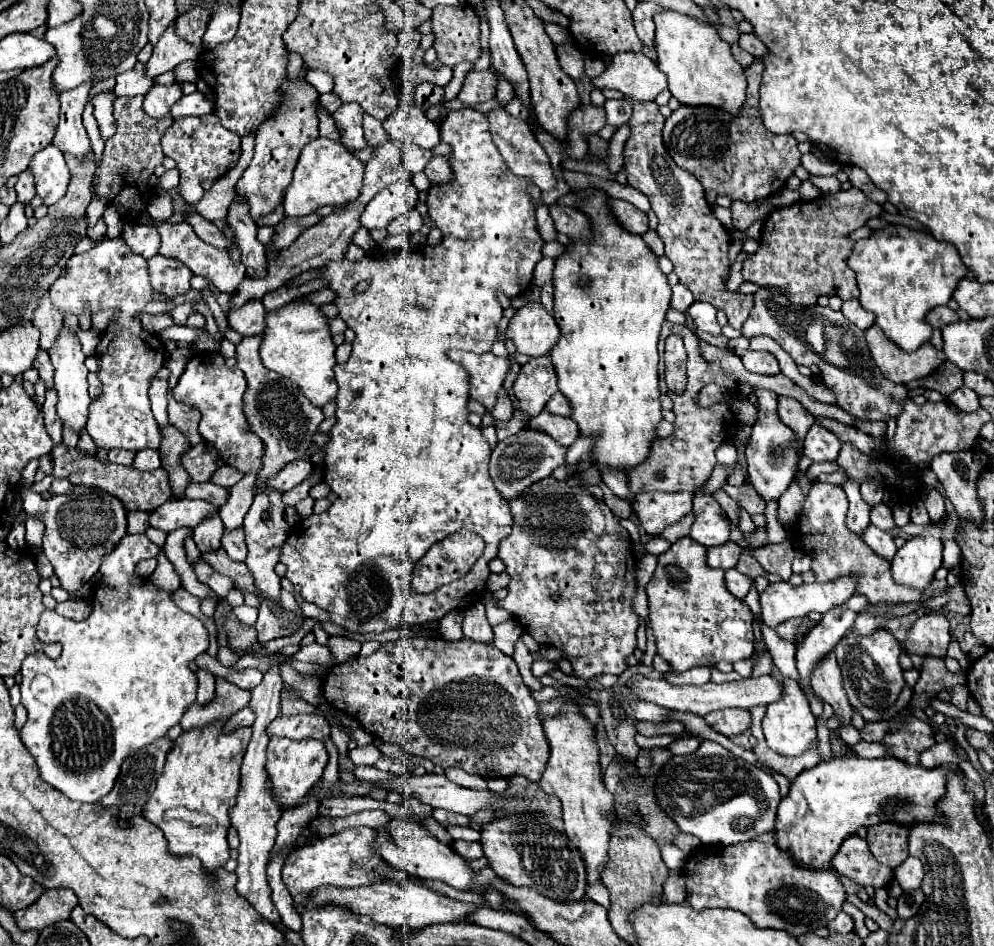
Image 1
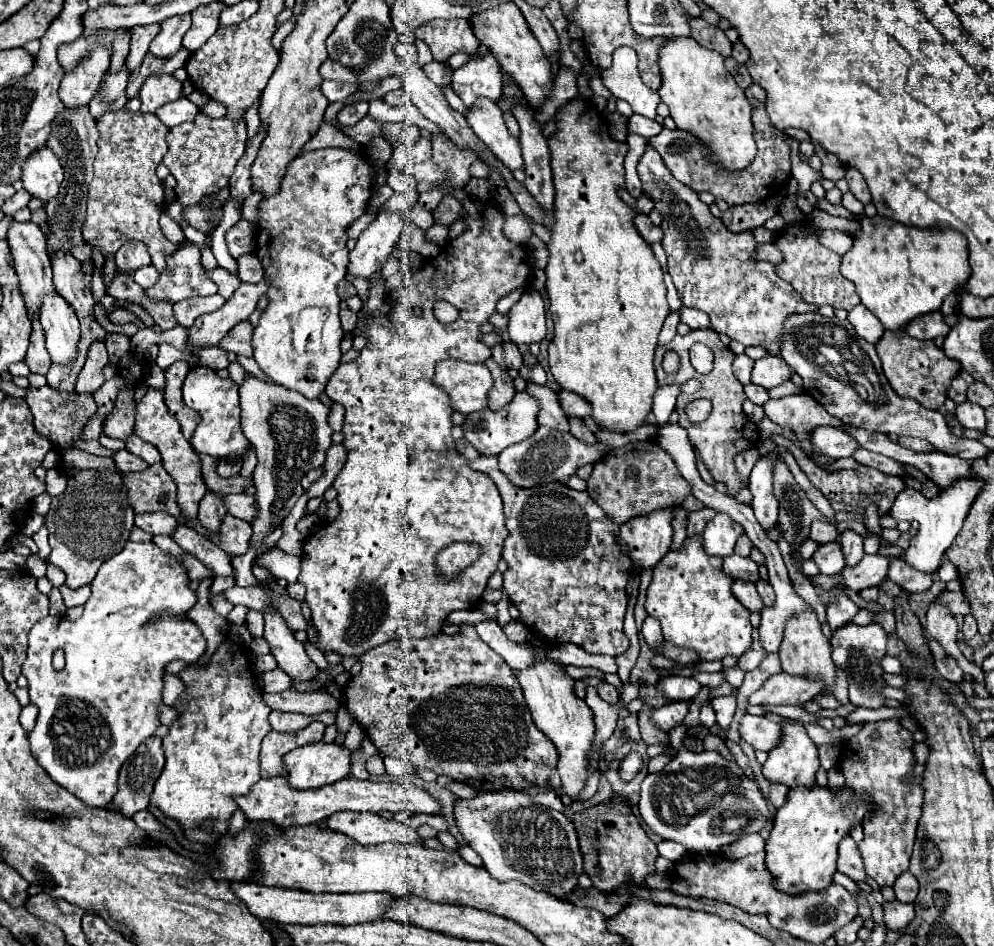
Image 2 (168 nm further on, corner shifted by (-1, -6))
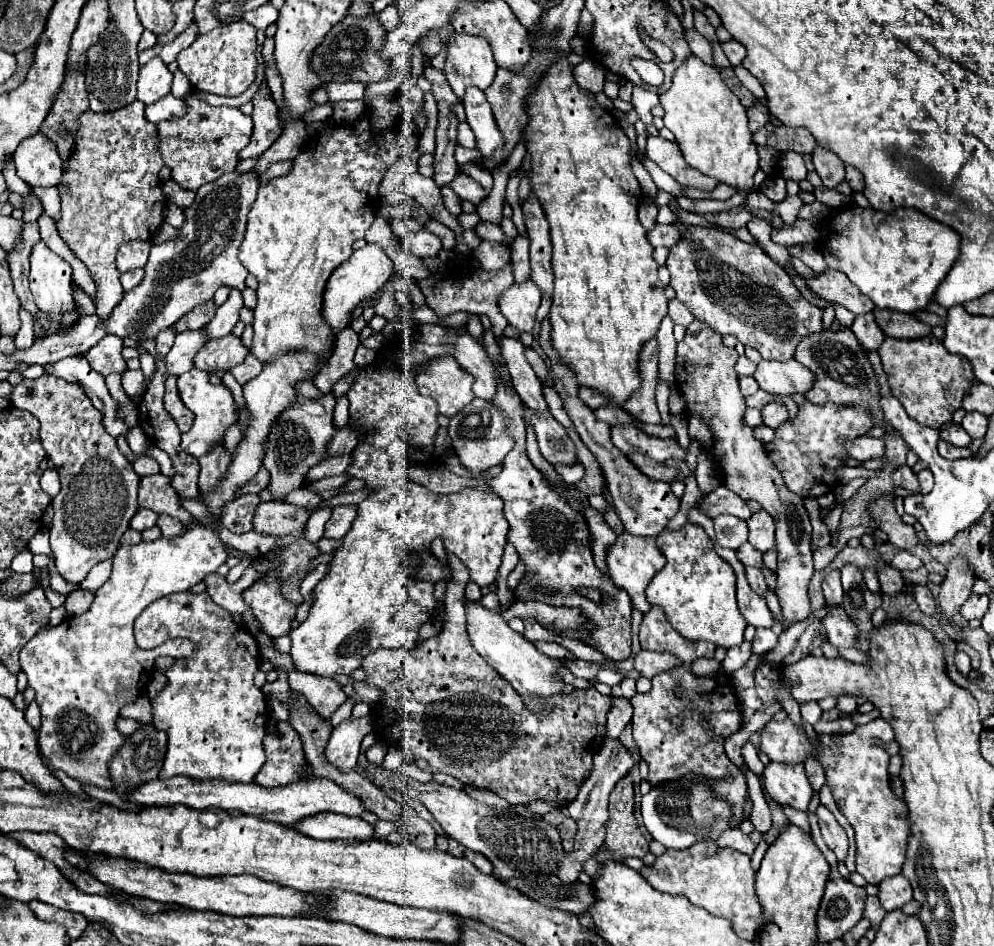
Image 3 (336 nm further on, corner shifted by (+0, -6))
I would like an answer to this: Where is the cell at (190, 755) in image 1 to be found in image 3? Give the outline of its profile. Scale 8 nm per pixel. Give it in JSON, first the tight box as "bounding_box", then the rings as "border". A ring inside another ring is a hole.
{"bounding_box":[135,593,267,783],"border":[[[175,593],[153,601],[135,621],[135,639],[139,647],[155,647],[167,639],[183,637],[195,643],[195,653],[185,659],[175,659],[173,667],[165,671],[167,685],[151,699],[153,725],[169,735],[167,755],[159,777],[187,775],[193,779],[223,779],[249,783],[263,767],[263,737],[267,725],[267,699],[261,689],[253,685],[253,675],[259,665],[257,639],[233,621],[233,615],[213,603],[209,593]]]}

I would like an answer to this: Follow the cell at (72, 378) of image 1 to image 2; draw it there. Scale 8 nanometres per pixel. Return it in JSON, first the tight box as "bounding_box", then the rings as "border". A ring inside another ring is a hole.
{"bounding_box":[40,293,80,365],"border":[[[56,293],[46,297],[40,317],[42,329],[46,333],[46,349],[52,363],[70,365],[78,359],[80,323],[74,309]]]}

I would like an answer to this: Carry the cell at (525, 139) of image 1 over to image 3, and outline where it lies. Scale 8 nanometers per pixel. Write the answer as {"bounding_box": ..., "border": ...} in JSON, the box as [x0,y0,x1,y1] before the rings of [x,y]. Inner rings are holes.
{"bounding_box":[461,87,503,157],"border":[[[467,87],[461,103],[465,107],[467,123],[477,137],[477,147],[483,153],[483,157],[503,147],[503,135],[499,133],[499,127],[493,121],[493,113],[491,113],[491,107],[487,105],[485,93],[481,89]]]}

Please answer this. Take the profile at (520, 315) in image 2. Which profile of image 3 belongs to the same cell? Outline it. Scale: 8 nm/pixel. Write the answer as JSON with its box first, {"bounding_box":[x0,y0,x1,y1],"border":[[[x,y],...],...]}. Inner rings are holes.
{"bounding_box":[499,279,541,331],"border":[[[531,279],[523,283],[513,283],[499,297],[501,313],[519,331],[531,331],[535,327],[535,313],[539,305],[541,305],[541,291]]]}

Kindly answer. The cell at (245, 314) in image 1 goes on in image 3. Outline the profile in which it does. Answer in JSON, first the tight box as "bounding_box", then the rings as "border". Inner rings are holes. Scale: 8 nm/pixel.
{"bounding_box":[195,335,247,373],"border":[[[227,335],[217,341],[207,341],[195,355],[195,367],[205,371],[205,373],[215,373],[215,371],[229,371],[231,367],[243,363],[247,357],[247,349],[241,343],[239,337]]]}

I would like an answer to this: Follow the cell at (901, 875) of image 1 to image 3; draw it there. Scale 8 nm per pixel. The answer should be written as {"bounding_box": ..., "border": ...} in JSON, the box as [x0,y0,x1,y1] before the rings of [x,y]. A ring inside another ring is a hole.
{"bounding_box":[879,875,913,911],"border":[[[893,875],[883,879],[879,885],[879,901],[885,911],[901,909],[907,901],[913,899],[913,889],[911,883],[903,875]]]}

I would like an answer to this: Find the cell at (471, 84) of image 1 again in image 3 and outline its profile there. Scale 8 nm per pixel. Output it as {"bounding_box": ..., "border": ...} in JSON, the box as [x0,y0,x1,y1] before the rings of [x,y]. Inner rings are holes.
{"bounding_box":[443,33,495,97],"border":[[[451,33],[447,39],[447,59],[443,73],[457,97],[463,97],[465,87],[475,85],[485,91],[495,79],[495,59],[489,43],[477,35]]]}

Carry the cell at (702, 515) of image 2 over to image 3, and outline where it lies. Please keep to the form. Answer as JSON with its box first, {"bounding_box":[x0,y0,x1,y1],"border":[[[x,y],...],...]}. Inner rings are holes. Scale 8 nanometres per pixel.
{"bounding_box":[701,485,751,519],"border":[[[719,485],[715,491],[711,491],[703,501],[701,501],[701,513],[705,513],[707,517],[717,517],[717,515],[735,515],[739,519],[749,519],[751,511],[747,507],[747,503],[735,495],[733,491],[729,491],[725,485]]]}

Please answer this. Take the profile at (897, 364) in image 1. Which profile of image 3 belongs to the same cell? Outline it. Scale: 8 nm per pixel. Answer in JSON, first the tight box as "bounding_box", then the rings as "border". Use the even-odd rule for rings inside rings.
{"bounding_box":[879,335,975,427],"border":[[[933,335],[901,341],[887,337],[879,349],[883,369],[889,377],[893,395],[901,401],[907,415],[925,427],[941,427],[951,421],[953,413],[961,409],[963,395],[973,387],[975,375],[971,363],[963,355],[949,353]]]}

